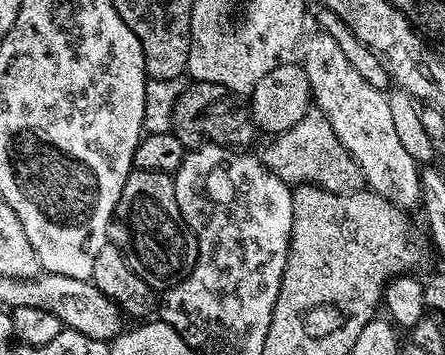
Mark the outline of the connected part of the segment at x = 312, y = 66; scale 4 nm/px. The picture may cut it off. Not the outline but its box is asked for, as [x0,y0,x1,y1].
[299,30,421,209]

